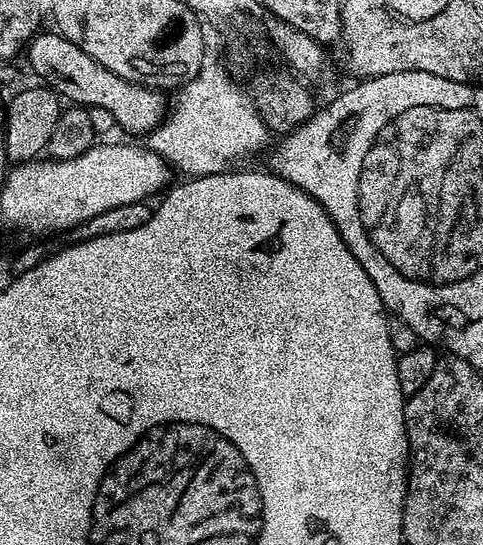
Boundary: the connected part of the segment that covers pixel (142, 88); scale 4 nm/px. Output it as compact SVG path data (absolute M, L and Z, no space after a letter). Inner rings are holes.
M57 31L39 32L31 37L24 57L42 77L47 77L49 84L67 102L75 106L83 106L88 110L103 109L112 115L115 126L120 130L127 129L130 133L149 135L162 124L168 113L168 97L165 92L148 89L145 85L137 85L96 63L87 53L82 53L76 43L69 41ZM167 97L167 101L166 101Z

